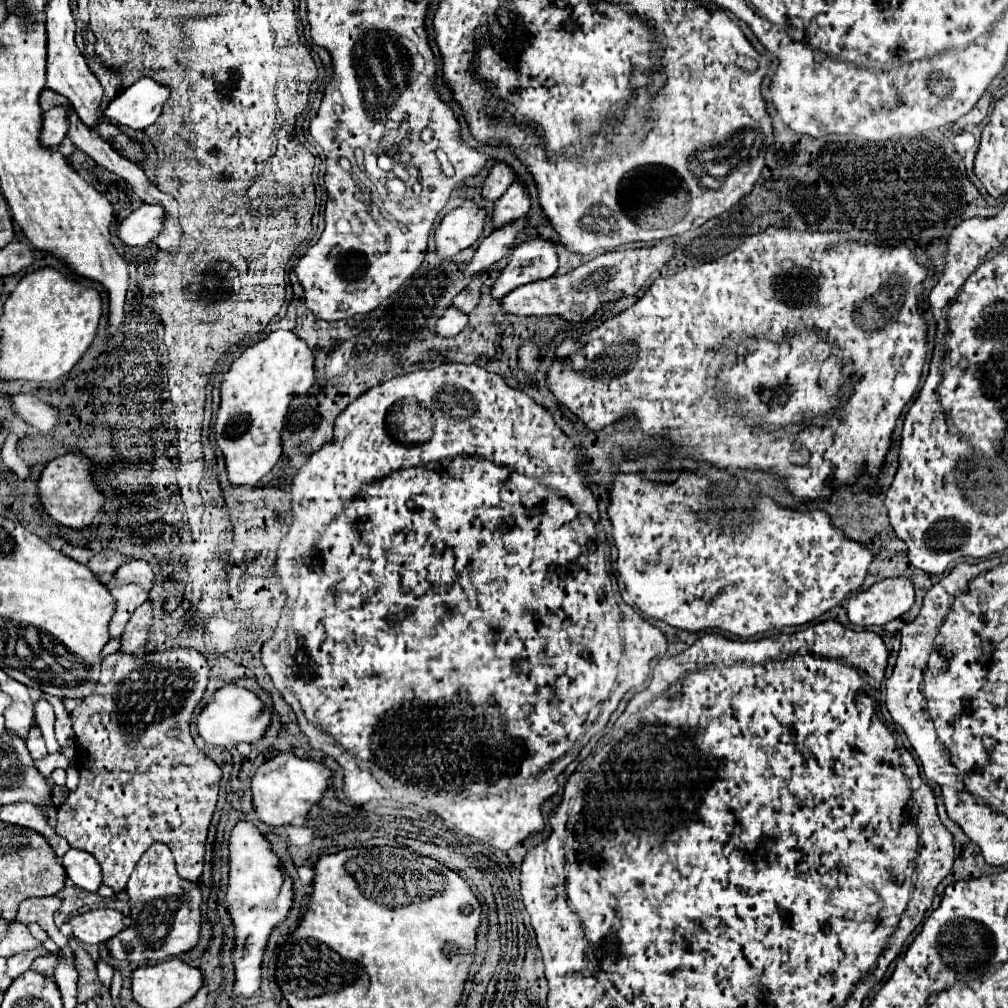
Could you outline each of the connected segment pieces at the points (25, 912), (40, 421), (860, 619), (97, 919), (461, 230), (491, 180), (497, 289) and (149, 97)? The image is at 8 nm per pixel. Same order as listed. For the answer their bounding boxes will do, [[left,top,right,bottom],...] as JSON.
[[13,897,67,945],[7,395,59,431],[847,577,913,627],[69,909,125,943],[435,201,485,259],[481,163,513,201],[491,239,557,299],[103,77,169,131]]

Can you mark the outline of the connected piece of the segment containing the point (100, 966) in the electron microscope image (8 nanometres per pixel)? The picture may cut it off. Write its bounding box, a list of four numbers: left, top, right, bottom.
[97,961,113,989]

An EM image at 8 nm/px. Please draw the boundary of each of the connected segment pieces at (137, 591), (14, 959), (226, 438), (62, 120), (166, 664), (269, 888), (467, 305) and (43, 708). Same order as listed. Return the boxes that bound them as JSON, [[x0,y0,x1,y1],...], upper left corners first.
[[109,583,147,639],[7,947,47,977],[215,329,315,487],[41,107,67,149],[55,647,221,893],[225,823,293,999],[451,277,481,313],[37,699,59,753]]

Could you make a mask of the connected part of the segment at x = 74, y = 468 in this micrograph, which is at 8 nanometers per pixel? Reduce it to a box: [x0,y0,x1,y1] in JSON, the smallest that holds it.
[39,453,105,529]

